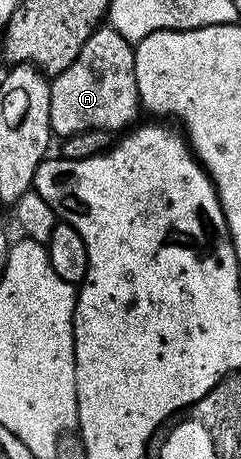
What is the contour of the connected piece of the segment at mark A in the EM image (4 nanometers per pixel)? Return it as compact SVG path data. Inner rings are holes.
M109 25L99 26L92 37L88 37L84 49L80 49L76 61L72 61L64 73L53 76L50 84L50 130L55 136L62 137L81 135L92 129L122 133L135 122L133 119L138 111L140 104L131 40L116 33Z

